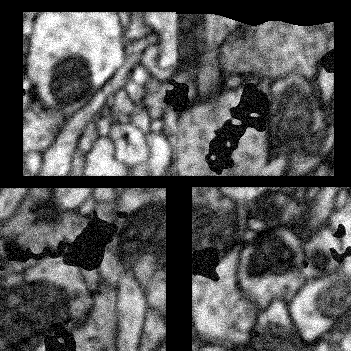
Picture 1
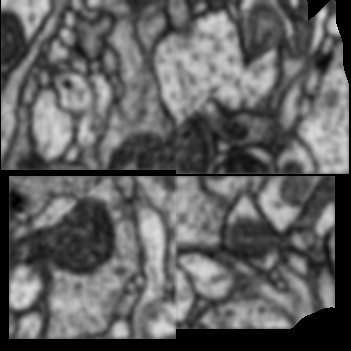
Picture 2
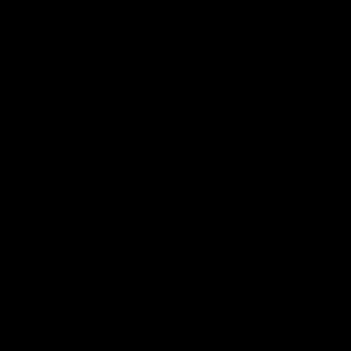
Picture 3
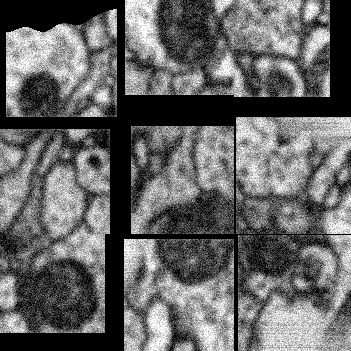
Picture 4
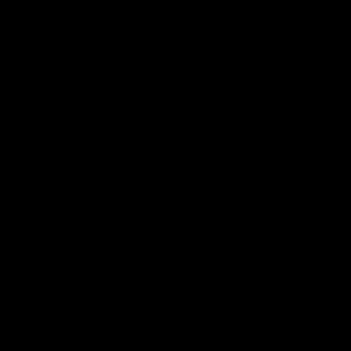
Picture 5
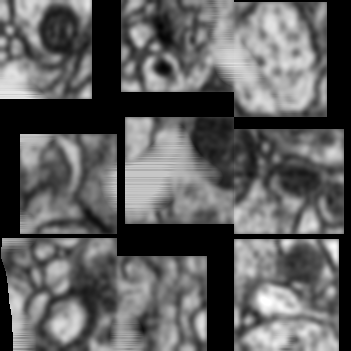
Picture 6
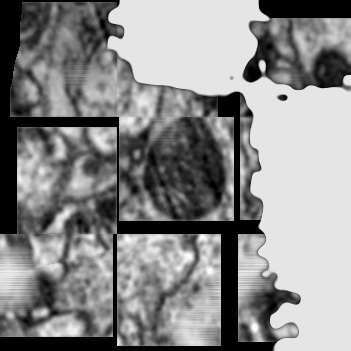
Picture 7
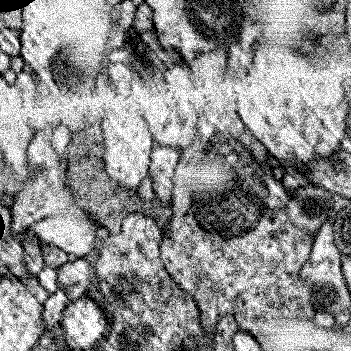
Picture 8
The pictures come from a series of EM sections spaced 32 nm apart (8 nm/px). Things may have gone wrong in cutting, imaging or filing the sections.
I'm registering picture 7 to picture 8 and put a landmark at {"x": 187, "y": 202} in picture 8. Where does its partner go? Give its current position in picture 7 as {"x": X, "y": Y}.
{"x": 227, "y": 183}

